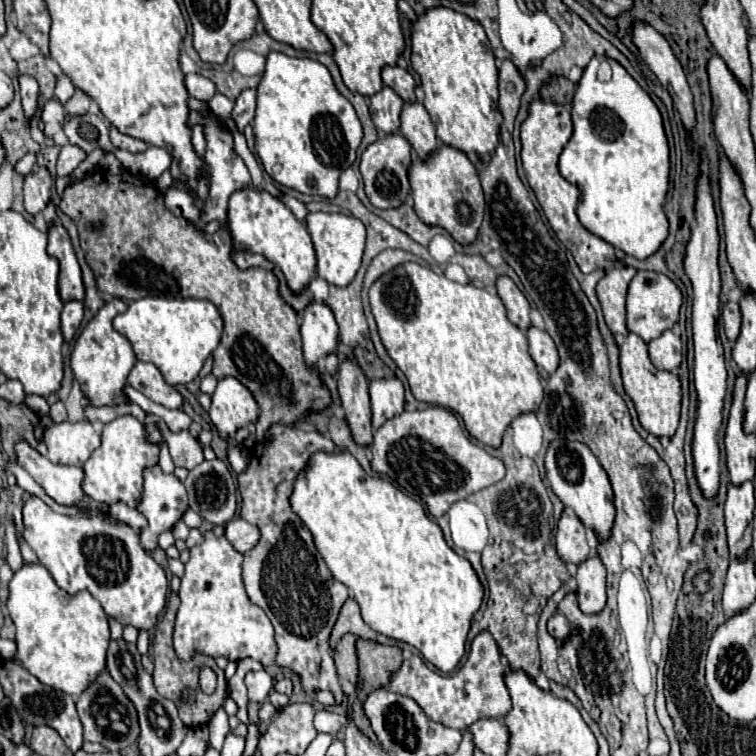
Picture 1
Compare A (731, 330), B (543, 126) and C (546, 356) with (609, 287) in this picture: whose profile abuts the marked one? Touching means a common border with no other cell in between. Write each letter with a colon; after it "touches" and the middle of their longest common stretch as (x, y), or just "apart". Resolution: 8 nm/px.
A: apart
B: touches (613, 268)
C: apart

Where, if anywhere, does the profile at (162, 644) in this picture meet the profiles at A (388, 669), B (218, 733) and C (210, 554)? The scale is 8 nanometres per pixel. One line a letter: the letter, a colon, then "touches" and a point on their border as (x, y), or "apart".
A: apart
B: touches (213, 714)
C: touches (172, 639)

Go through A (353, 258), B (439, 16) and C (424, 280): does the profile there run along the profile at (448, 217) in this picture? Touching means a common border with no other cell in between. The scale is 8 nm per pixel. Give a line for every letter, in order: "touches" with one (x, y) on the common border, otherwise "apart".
A: apart
B: touches (460, 150)
C: apart

